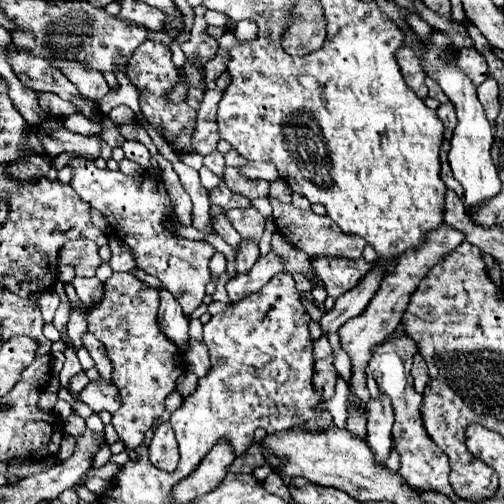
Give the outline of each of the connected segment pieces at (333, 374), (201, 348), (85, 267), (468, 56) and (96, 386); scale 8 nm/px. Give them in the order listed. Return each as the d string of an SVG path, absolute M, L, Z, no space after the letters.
M334 354L316 362L316 390L328 401L334 396L334 386L338 380L338 372L334 368Z
M190 338L190 348L184 356L198 378L204 376L204 372L208 372L208 348L202 342Z
M68 240L60 248L58 264L72 266L76 276L94 276L102 260L98 256L98 246L92 240Z
M462 48L458 52L458 64L476 86L480 86L488 78L488 64L476 48Z
M98 380L98 382L90 382L80 394L80 400L84 404L88 404L94 412L116 412L122 406L120 400L120 392L112 382L106 380Z

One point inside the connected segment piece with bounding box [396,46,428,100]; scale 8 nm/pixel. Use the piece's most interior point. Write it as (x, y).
(414, 75)

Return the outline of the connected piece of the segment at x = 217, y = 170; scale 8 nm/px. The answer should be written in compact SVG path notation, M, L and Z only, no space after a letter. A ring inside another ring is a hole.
M216 150L216 152L212 152L212 154L208 154L208 156L204 156L204 166L206 168L210 168L214 174L218 174L220 178L224 178L224 168L226 168L226 164L224 164L224 156Z

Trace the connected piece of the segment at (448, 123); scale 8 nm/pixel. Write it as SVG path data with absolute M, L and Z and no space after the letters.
M452 102L442 104L436 114L438 114L438 118L442 120L442 124L444 124L446 130L454 130L454 128L456 128L456 112L454 112L454 108L452 108Z

